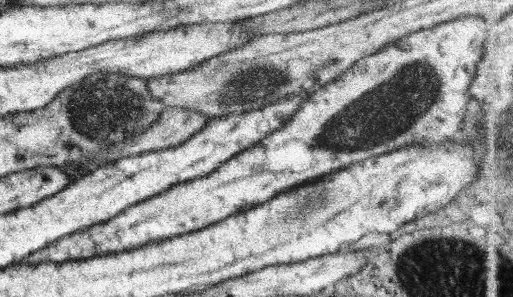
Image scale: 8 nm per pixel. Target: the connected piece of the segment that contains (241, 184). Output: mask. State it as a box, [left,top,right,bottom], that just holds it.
[26,16,485,263]

